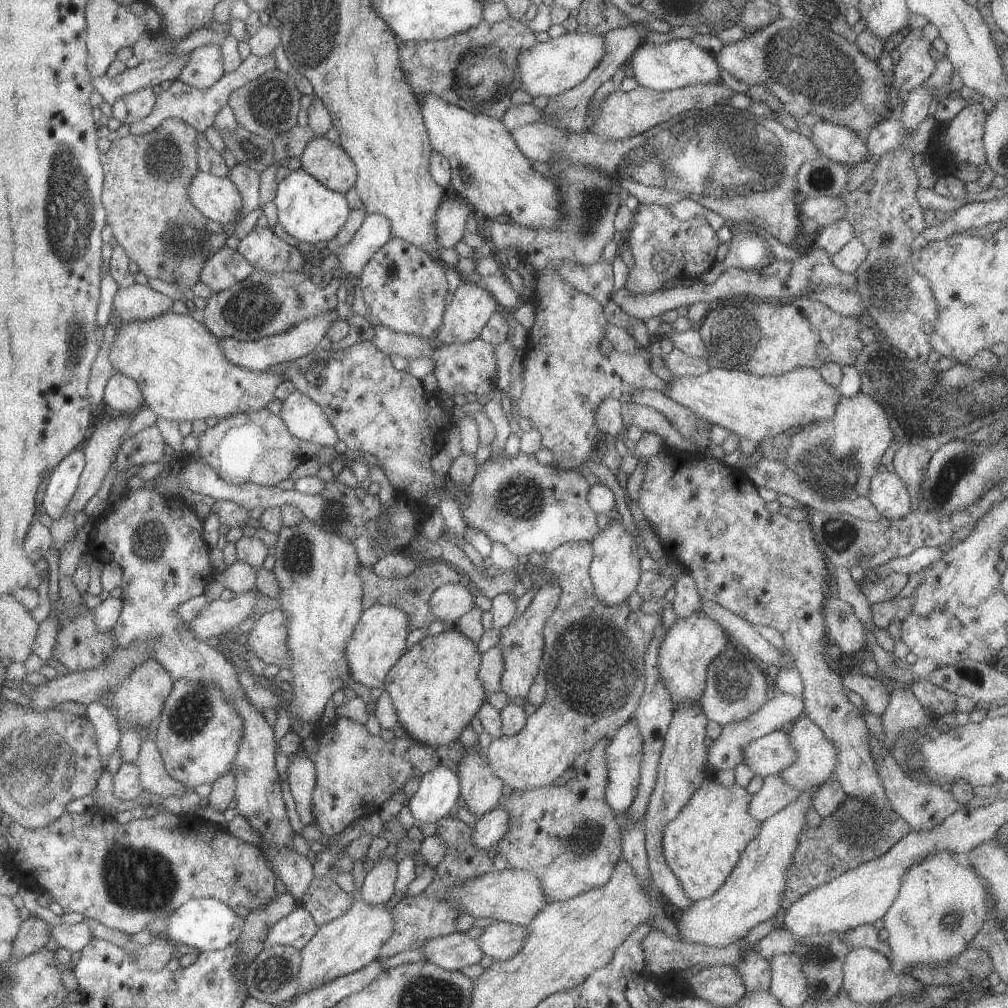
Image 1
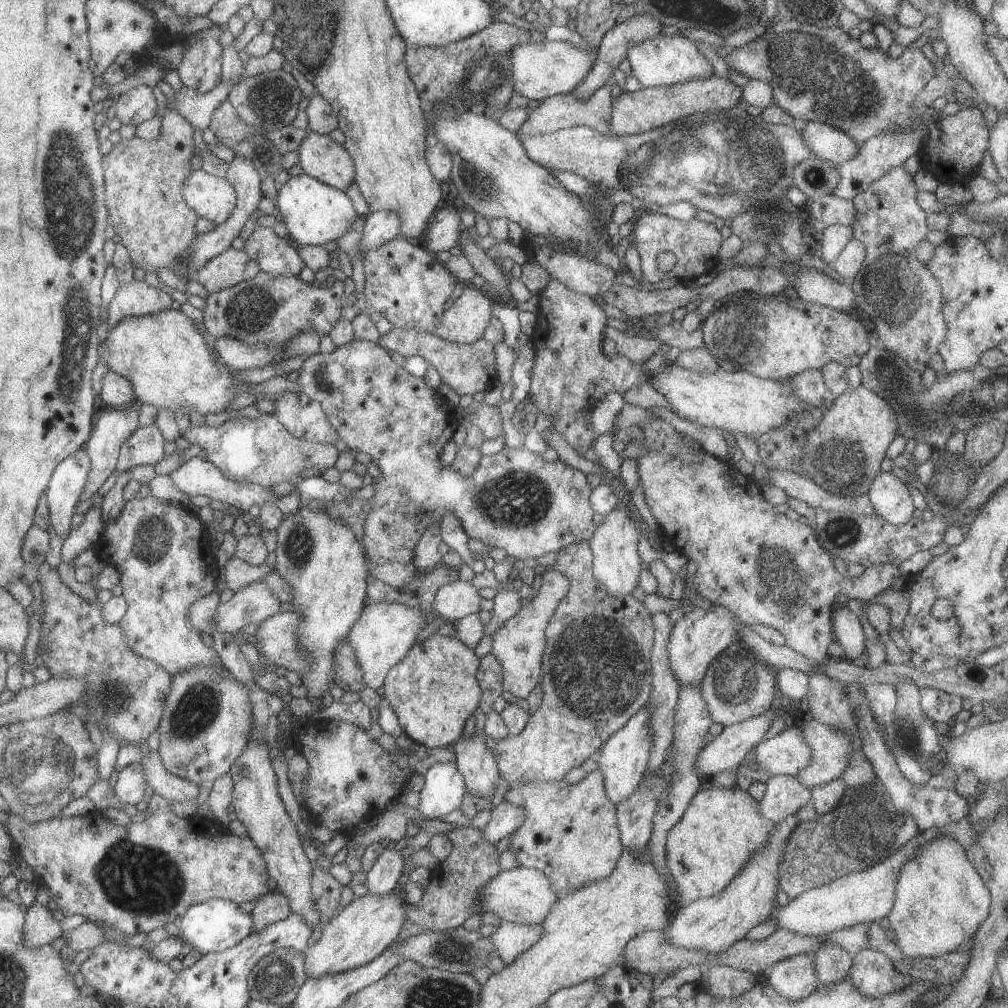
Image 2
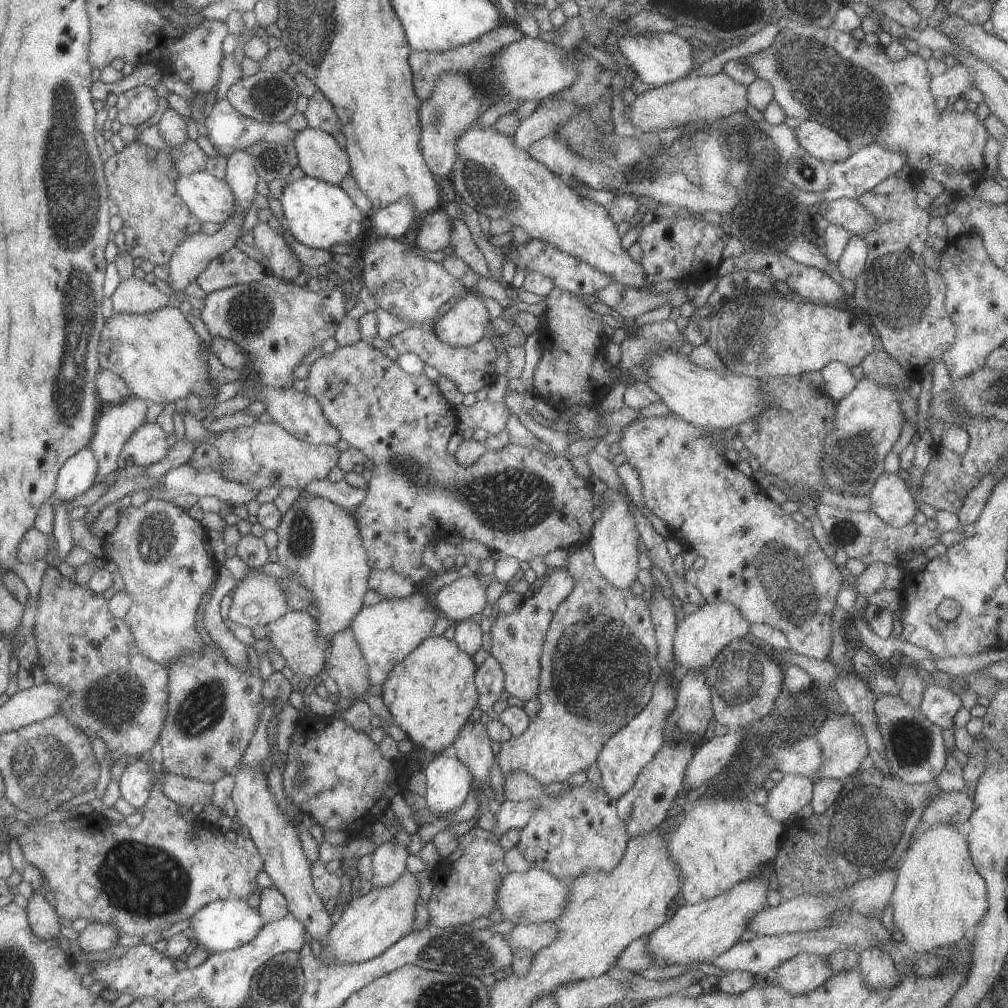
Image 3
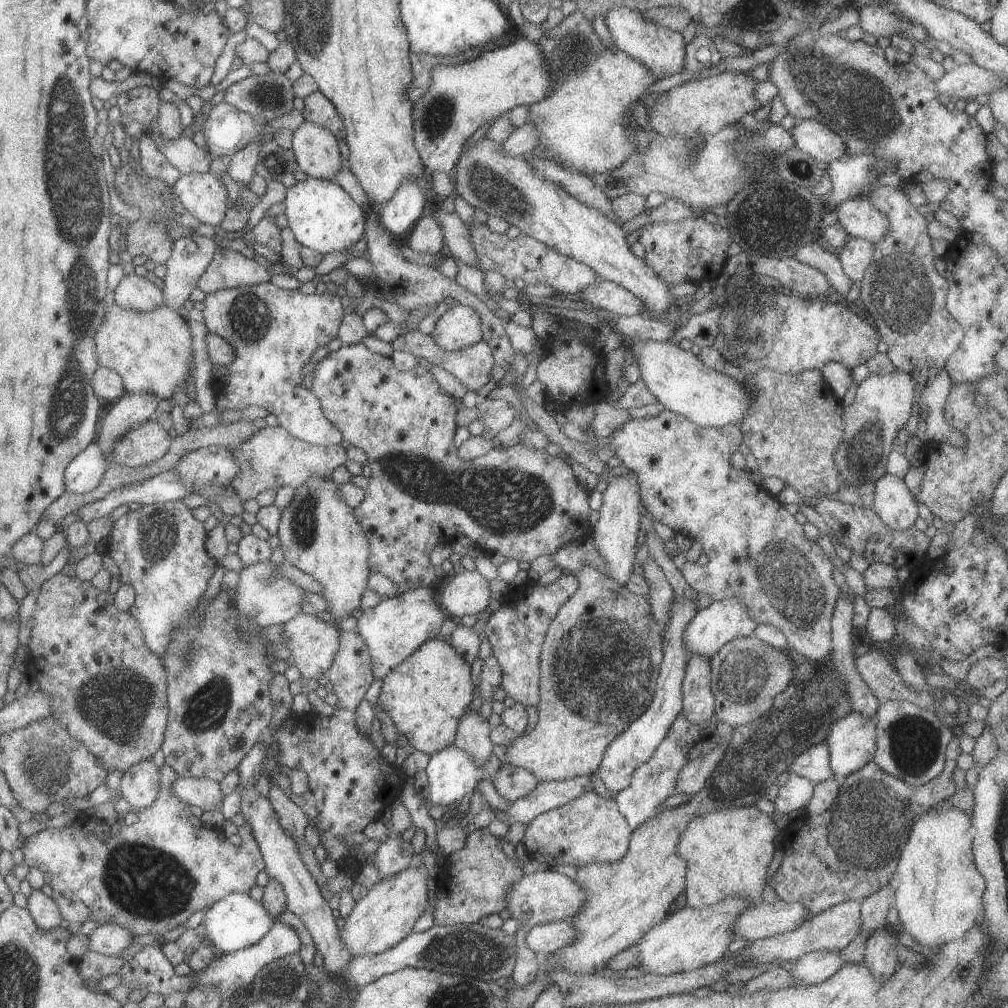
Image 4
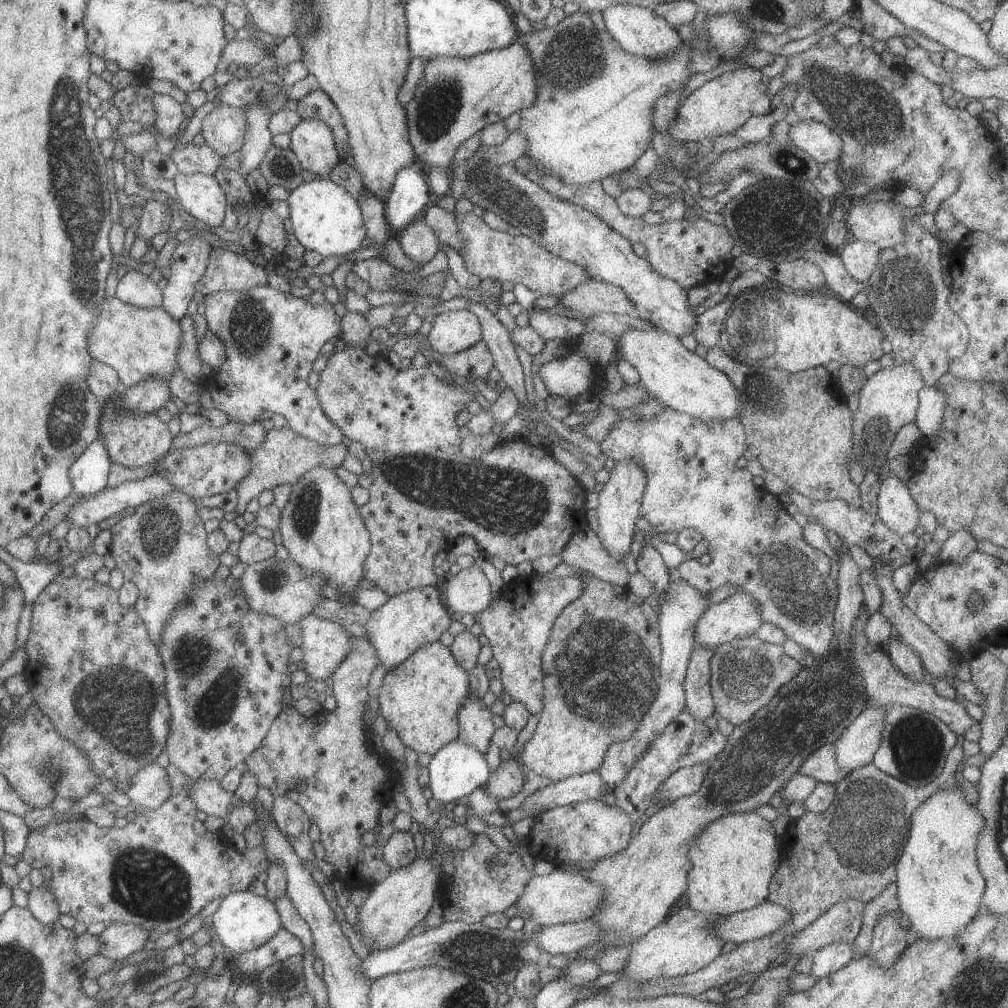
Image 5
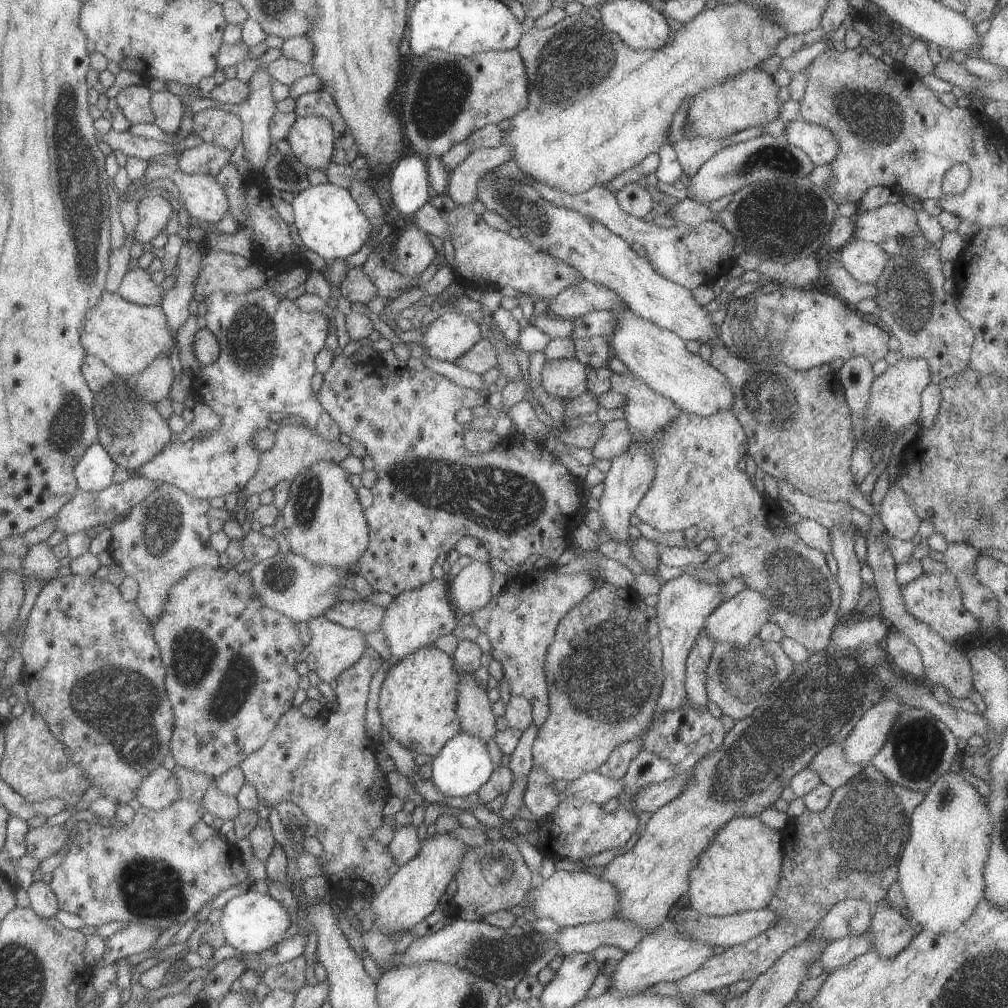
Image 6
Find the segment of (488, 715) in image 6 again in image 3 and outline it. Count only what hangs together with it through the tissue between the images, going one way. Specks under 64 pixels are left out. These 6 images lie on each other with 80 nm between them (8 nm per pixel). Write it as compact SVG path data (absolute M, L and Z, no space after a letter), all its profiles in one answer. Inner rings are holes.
M468 720L456 737L451 752L466 764L474 778L484 781L490 777L490 767L496 761L492 753L492 742L487 726L480 720Z

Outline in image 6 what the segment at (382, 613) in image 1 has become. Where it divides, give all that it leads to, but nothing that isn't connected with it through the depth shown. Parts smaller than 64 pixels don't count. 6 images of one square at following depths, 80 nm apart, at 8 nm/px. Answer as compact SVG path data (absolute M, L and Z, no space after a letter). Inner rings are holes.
M446 578L434 579L421 588L402 592L386 606L380 631L386 636L386 644L390 648L388 662L397 663L406 656L416 652L422 647L428 647L439 640L443 635L453 633L459 624L459 612L455 610L448 596Z

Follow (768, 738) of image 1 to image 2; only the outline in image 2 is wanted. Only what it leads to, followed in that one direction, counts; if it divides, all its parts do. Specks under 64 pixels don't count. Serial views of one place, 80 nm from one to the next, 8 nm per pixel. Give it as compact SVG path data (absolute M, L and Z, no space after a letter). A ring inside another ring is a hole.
M790 726L770 740L763 740L755 748L760 769L774 775L796 775L812 760L812 748L804 738L803 730Z

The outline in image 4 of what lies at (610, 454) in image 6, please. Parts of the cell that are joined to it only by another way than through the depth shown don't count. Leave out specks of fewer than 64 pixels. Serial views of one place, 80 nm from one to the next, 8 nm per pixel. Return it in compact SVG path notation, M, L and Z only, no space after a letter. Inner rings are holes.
M664 409L658 416L642 417L639 419L631 419L624 424L621 424L611 435L612 439L607 444L614 450L615 455L622 460L624 466L636 473L639 478L641 486L641 504L647 511L647 514L651 517L653 522L662 524L666 527L670 527L673 531L679 532L681 530L688 530L692 536L696 537L696 541L699 541L703 546L703 553L708 556L710 562L708 562L708 568L704 568L704 572L694 572L698 574L696 580L698 582L692 582L694 590L698 592L704 592L708 594L710 598L715 601L727 599L728 597L740 597L744 599L744 602L749 608L749 615L756 619L757 624L768 623L779 628L786 636L789 646L796 650L796 652L807 656L811 662L817 664L823 663L823 658L826 658L833 649L833 636L831 629L831 620L833 612L841 595L838 584L832 577L835 566L830 561L830 558L824 550L811 541L804 532L803 526L796 521L794 515L792 515L780 500L774 496L771 492L765 489L760 484L759 479L750 478L744 469L736 469L730 463L730 456L740 448L740 444L743 443L743 432L741 429L741 423L729 424L723 427L703 427L687 419L684 415L672 412L671 410Z

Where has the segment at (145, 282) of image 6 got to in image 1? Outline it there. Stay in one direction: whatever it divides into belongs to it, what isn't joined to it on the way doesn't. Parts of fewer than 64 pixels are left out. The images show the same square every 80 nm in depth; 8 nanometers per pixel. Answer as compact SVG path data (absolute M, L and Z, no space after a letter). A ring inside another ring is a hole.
M134 283L129 287L120 287L114 295L113 314L123 323L153 319L172 310L174 301L150 287Z

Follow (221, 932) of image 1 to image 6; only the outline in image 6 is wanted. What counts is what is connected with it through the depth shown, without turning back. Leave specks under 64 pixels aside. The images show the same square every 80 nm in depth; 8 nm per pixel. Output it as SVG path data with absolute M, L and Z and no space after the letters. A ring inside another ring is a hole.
M251 889L228 901L221 910L218 929L222 930L227 945L244 953L262 952L278 944L286 936L286 930L291 927L288 910L268 894L253 892Z

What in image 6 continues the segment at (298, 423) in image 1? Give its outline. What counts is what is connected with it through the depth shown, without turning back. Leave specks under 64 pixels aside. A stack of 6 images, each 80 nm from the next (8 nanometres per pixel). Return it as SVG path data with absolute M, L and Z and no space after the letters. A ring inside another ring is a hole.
M255 289L248 293L214 292L205 298L207 330L216 336L220 344L220 358L210 366L201 366L193 376L202 403L220 415L218 430L203 432L200 437L188 442L170 442L160 454L136 470L136 477L144 476L159 484L166 483L194 498L213 500L230 493L240 493L248 480L256 474L260 460L252 446L252 438L258 430L267 428L270 414L287 414L300 417L300 425L308 426L320 438L328 442L338 441L342 432L324 410L312 390L311 378L317 373L316 356L324 349L331 324L328 316L321 311L303 312L294 300L272 294L268 290Z

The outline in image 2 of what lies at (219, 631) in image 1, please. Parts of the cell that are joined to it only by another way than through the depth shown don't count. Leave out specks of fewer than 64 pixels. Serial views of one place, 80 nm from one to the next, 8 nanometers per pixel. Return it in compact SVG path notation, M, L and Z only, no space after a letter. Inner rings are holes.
M257 580L237 590L228 602L219 604L215 623L224 632L235 634L246 624L260 625L263 620L274 616L284 608L284 604L275 595L275 592L272 592L272 589L263 580Z

